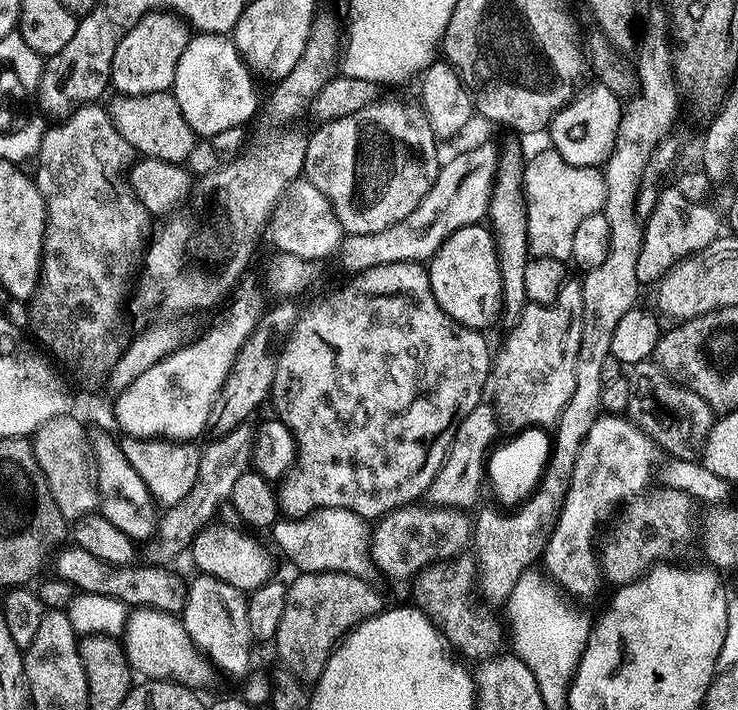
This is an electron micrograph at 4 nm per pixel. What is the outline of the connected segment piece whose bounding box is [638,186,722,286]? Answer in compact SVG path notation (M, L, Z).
M675 187L661 191L656 206L643 227L644 241L638 254L638 282L642 286L655 286L675 264L701 252L716 241L722 232L722 216L708 202L688 201Z

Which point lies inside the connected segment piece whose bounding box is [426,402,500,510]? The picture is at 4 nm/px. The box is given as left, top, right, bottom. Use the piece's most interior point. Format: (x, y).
(457, 485)

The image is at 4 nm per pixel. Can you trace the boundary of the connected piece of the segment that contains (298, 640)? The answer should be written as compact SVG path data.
M300 572L288 584L286 606L282 610L282 622L278 622L274 647L280 655L285 669L301 682L315 682L320 679L326 662L332 657L332 649L363 620L377 616L385 611L386 603L380 592L372 584L364 581L365 577L350 572Z

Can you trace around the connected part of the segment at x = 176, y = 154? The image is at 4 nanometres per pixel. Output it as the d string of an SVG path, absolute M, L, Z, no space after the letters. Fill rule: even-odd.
M171 91L148 93L145 96L119 95L113 104L107 105L107 110L118 134L122 134L133 153L141 157L183 165L190 150L194 150L198 137L190 130L190 122L182 118L182 109L178 107Z

